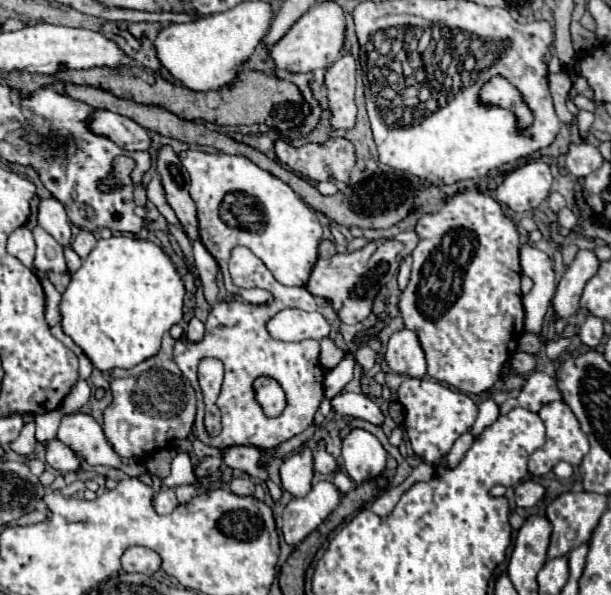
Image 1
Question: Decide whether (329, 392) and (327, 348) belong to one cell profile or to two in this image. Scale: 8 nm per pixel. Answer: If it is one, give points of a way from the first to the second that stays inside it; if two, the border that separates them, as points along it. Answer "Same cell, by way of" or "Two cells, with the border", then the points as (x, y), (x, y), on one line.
Two cells, with the border (329, 369), (334, 368), (334, 366), (337, 366), (340, 363), (340, 360), (345, 356), (345, 352)

